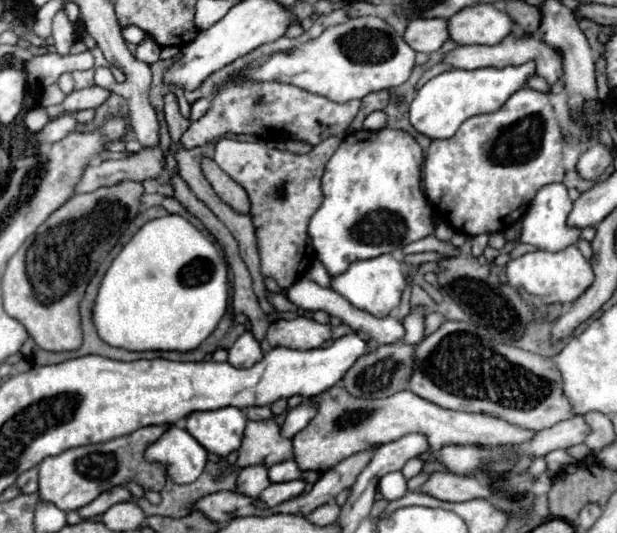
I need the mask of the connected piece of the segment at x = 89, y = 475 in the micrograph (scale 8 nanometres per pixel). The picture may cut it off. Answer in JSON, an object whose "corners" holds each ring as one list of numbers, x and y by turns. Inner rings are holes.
{"corners":[[152,425,148,429,138,429,128,437,118,437,106,443,92,443,76,449,68,449,56,457,46,457,38,465,38,497,42,503,54,503,62,511,76,511,90,501,94,501,100,493,122,485,130,479,140,483,144,489,160,491,164,487,166,475,160,465,148,463,144,459,144,449,152,441,156,441,168,427]]}

